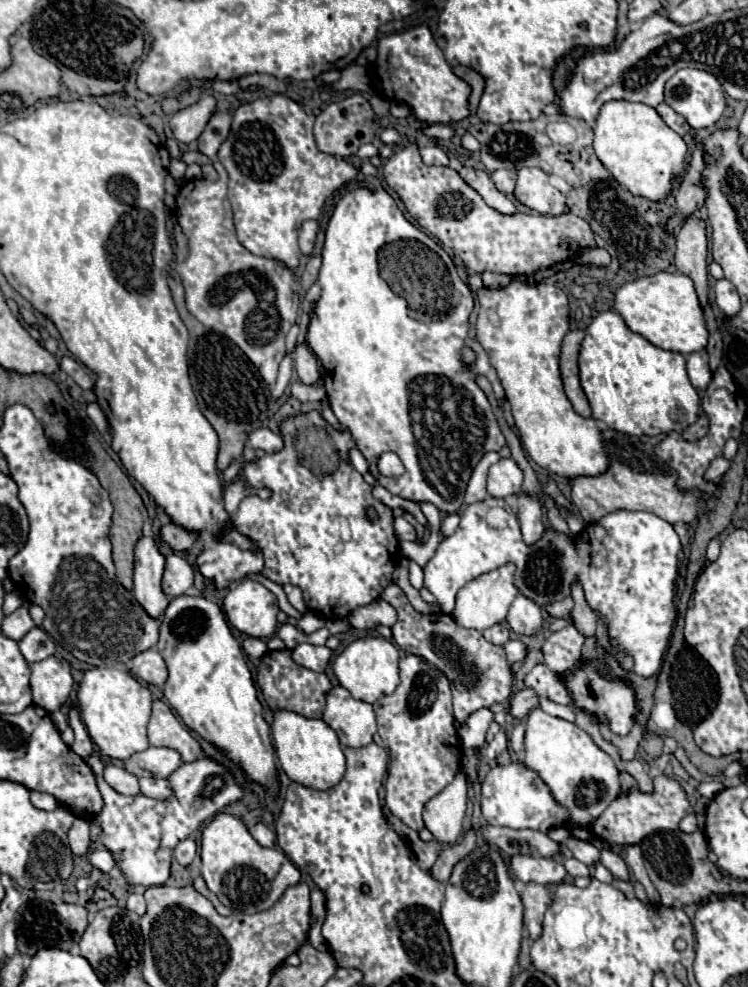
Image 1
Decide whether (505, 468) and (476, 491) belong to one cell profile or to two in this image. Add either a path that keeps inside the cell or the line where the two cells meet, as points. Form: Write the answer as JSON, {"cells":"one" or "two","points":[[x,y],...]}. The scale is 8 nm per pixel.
{"cells":"two","points":[[488,496],[486,482],[489,469],[491,468],[491,465],[494,465],[495,463],[497,463],[497,461],[499,461],[499,459],[502,459]]}

